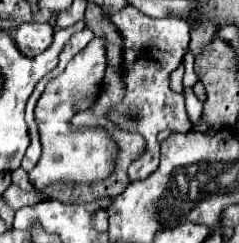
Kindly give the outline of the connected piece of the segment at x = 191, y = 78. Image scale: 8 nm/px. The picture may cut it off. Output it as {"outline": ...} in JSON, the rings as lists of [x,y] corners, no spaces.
{"outline":[[[187,50],[187,54],[185,54],[185,74],[183,77],[184,87],[193,87],[199,80],[194,71],[194,62],[194,55]]]}

